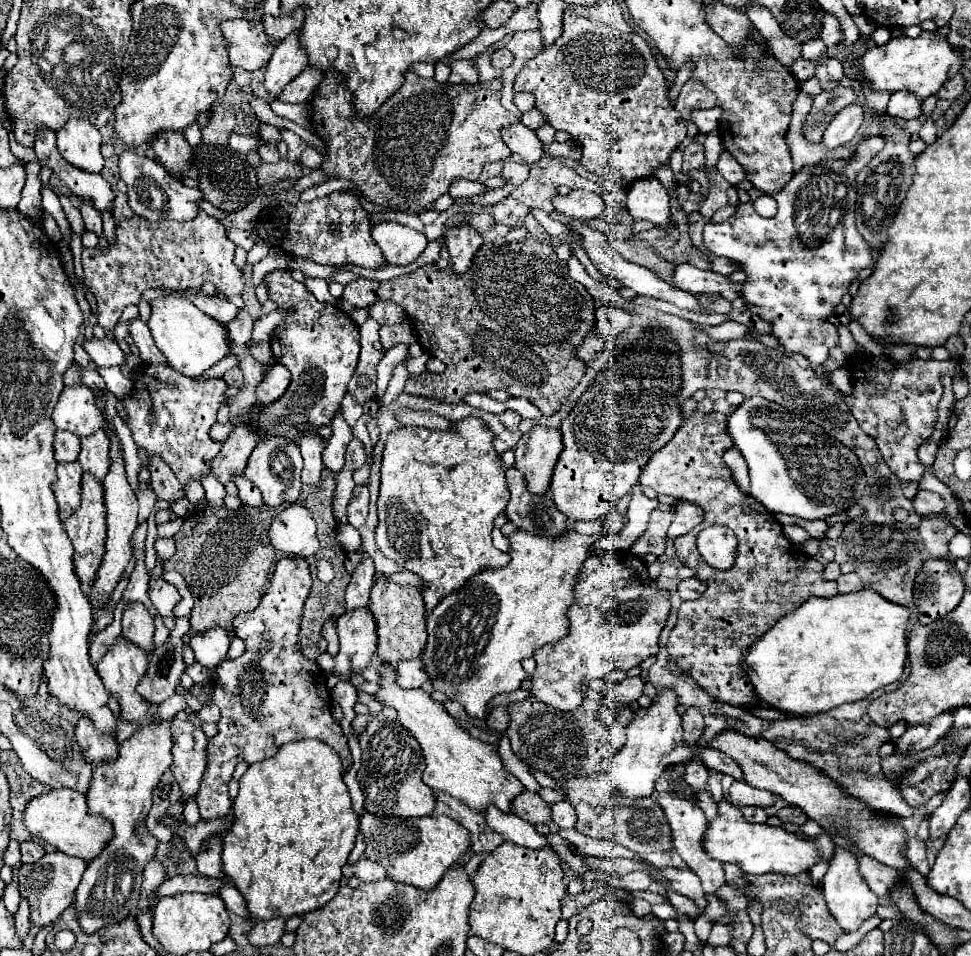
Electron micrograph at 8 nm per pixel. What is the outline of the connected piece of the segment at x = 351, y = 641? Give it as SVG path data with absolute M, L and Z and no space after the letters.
M369 608L345 612L337 618L339 654L335 656L335 670L349 682L353 674L361 674L377 650L375 620Z

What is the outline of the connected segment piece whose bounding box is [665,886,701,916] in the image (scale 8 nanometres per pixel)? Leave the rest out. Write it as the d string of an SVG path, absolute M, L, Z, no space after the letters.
M665 886L665 890L667 890L667 896L669 896L669 902L671 902L681 914L685 914L685 916L701 916L701 908L699 908L691 898L687 898L687 896L671 890L669 886Z

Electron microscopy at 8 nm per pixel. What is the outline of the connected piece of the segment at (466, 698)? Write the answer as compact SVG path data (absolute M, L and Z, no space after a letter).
M573 528L555 540L531 536L523 530L511 534L511 562L505 568L475 574L461 590L439 602L439 606L427 616L429 638L421 660L433 688L443 692L449 702L459 702L467 716L475 720L487 718L487 708L493 696L521 688L521 682L529 678L521 662L533 656L533 652L543 644L557 642L563 638L563 634L567 634L569 624L565 610L573 604L573 584L577 580L579 568L587 558L587 550L593 544L593 538L595 536L581 536Z

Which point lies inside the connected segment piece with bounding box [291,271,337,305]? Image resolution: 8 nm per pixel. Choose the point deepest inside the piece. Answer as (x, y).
(318, 287)

